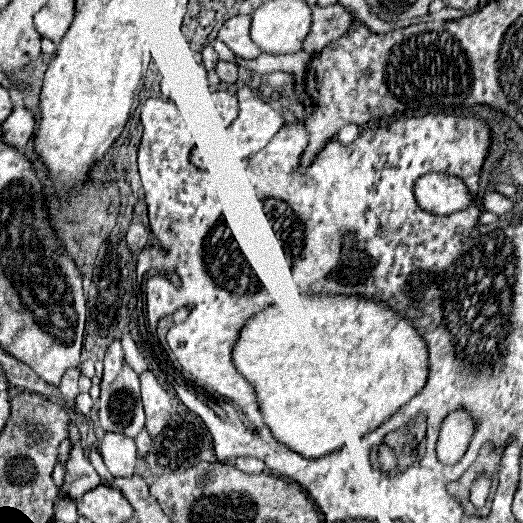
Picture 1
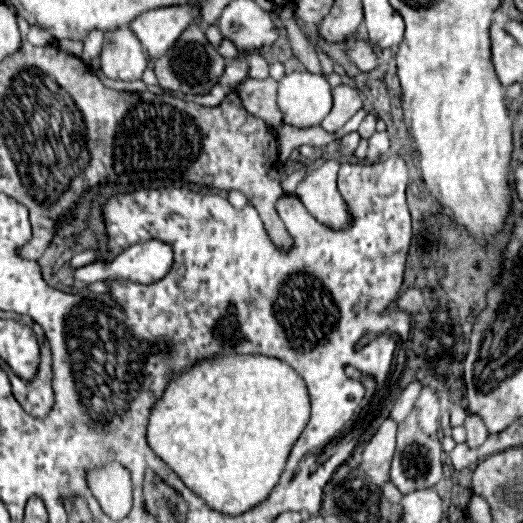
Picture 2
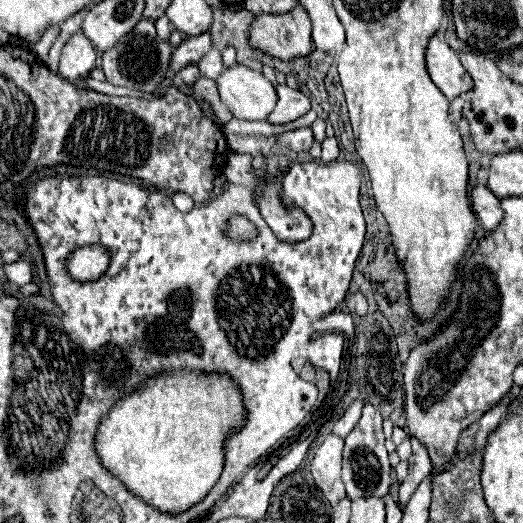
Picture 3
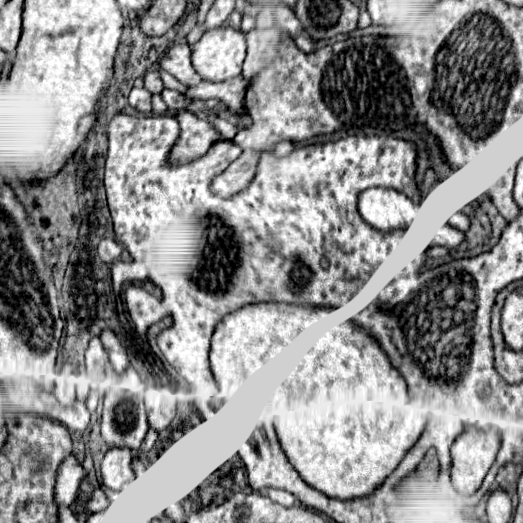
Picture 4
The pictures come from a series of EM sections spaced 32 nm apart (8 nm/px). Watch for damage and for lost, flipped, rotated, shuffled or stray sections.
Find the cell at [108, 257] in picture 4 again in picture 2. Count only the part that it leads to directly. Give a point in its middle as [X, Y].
[410, 302]

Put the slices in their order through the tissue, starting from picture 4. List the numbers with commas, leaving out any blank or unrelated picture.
4, 2, 1, 3

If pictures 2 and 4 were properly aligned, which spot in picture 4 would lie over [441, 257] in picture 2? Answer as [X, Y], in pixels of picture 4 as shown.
[77, 211]

